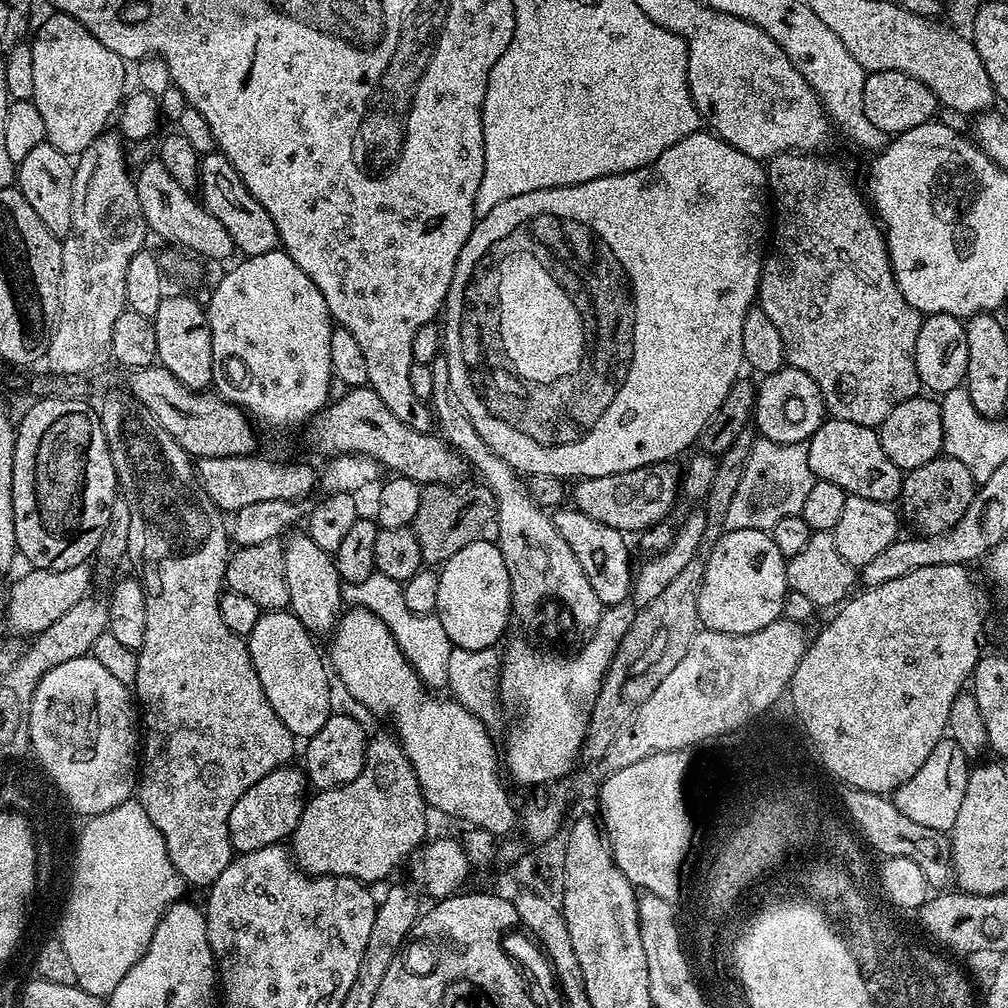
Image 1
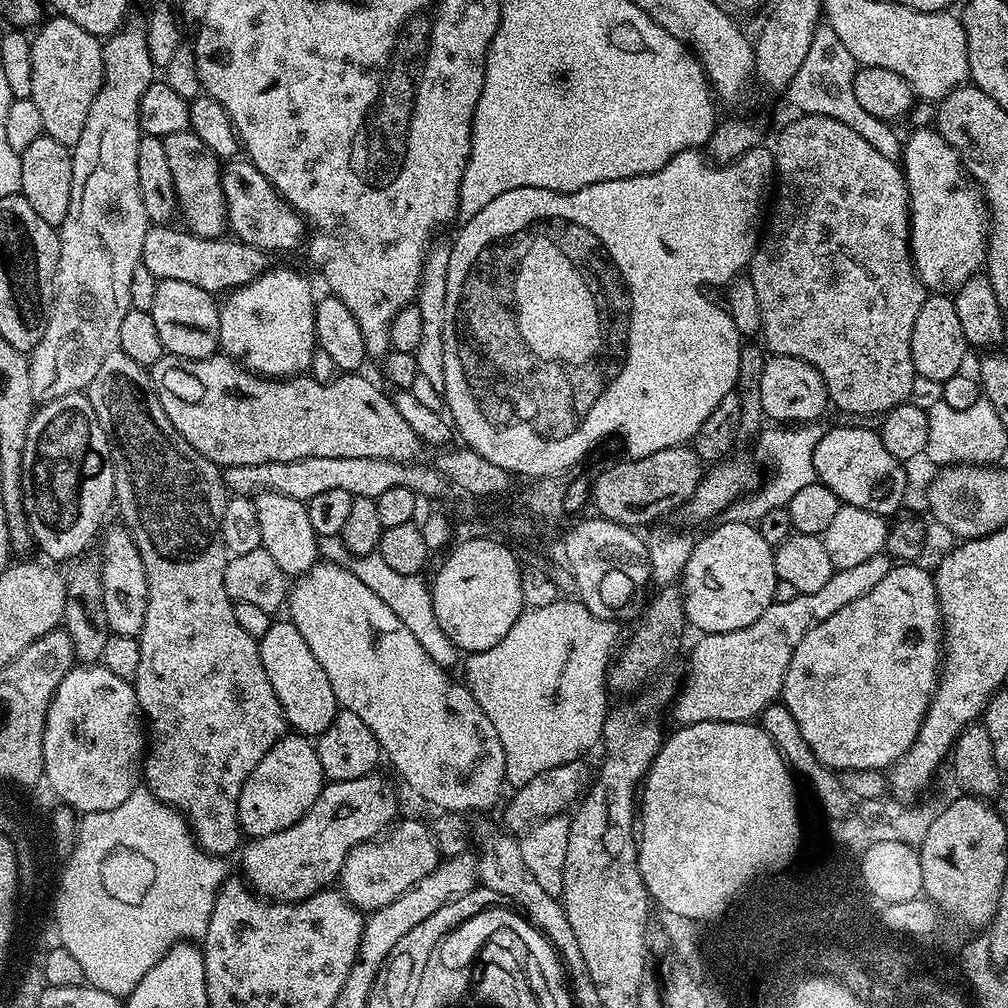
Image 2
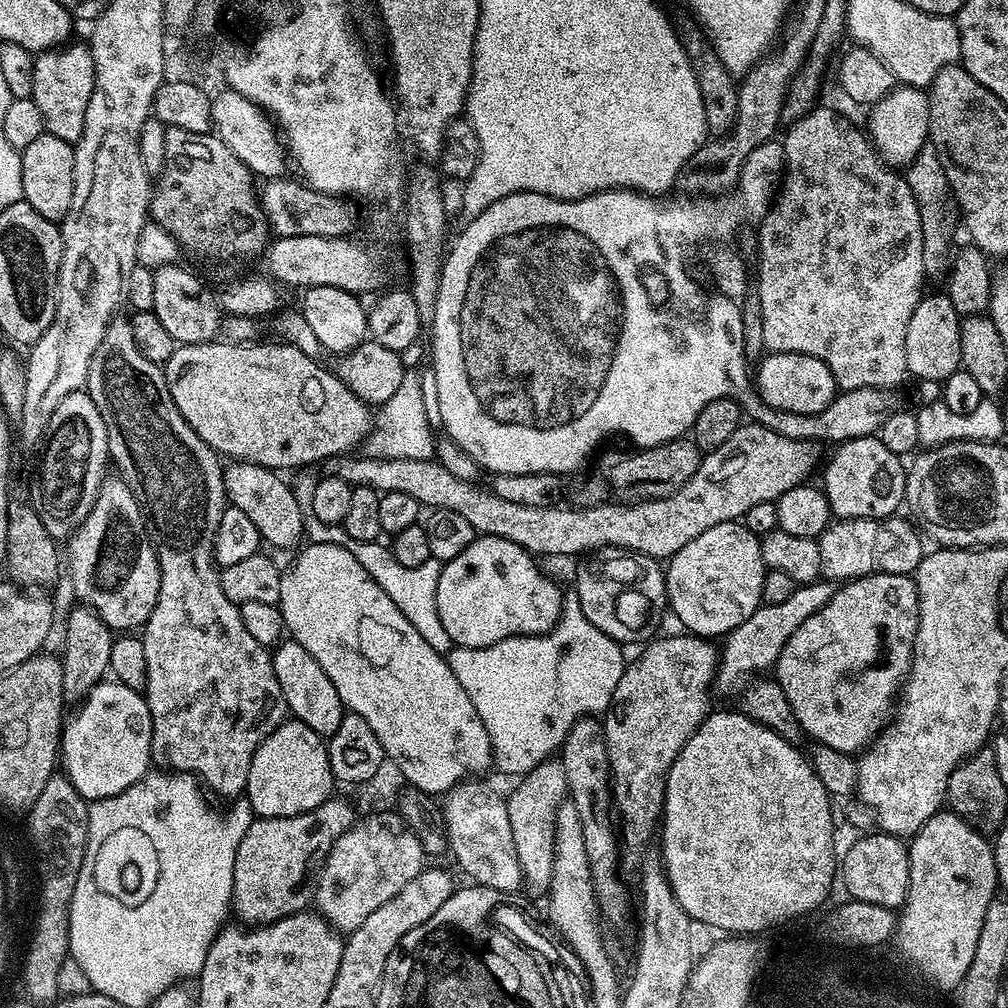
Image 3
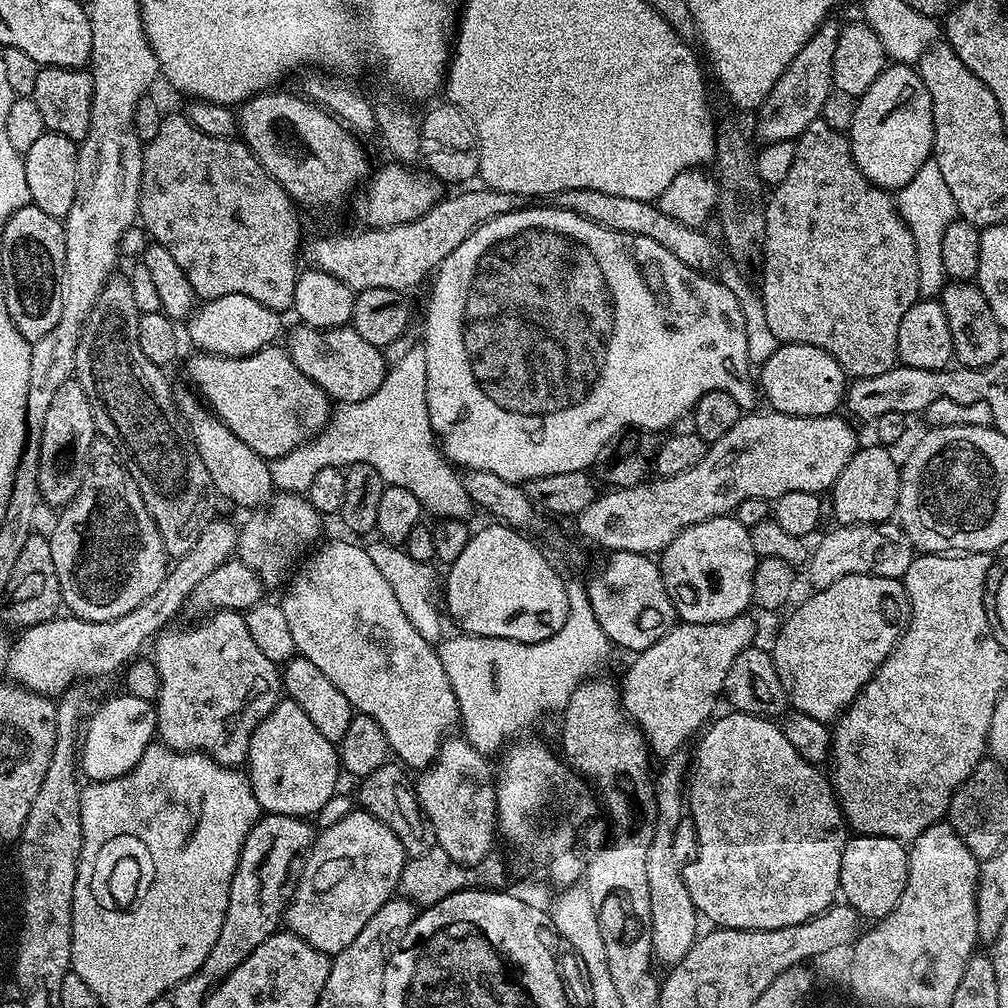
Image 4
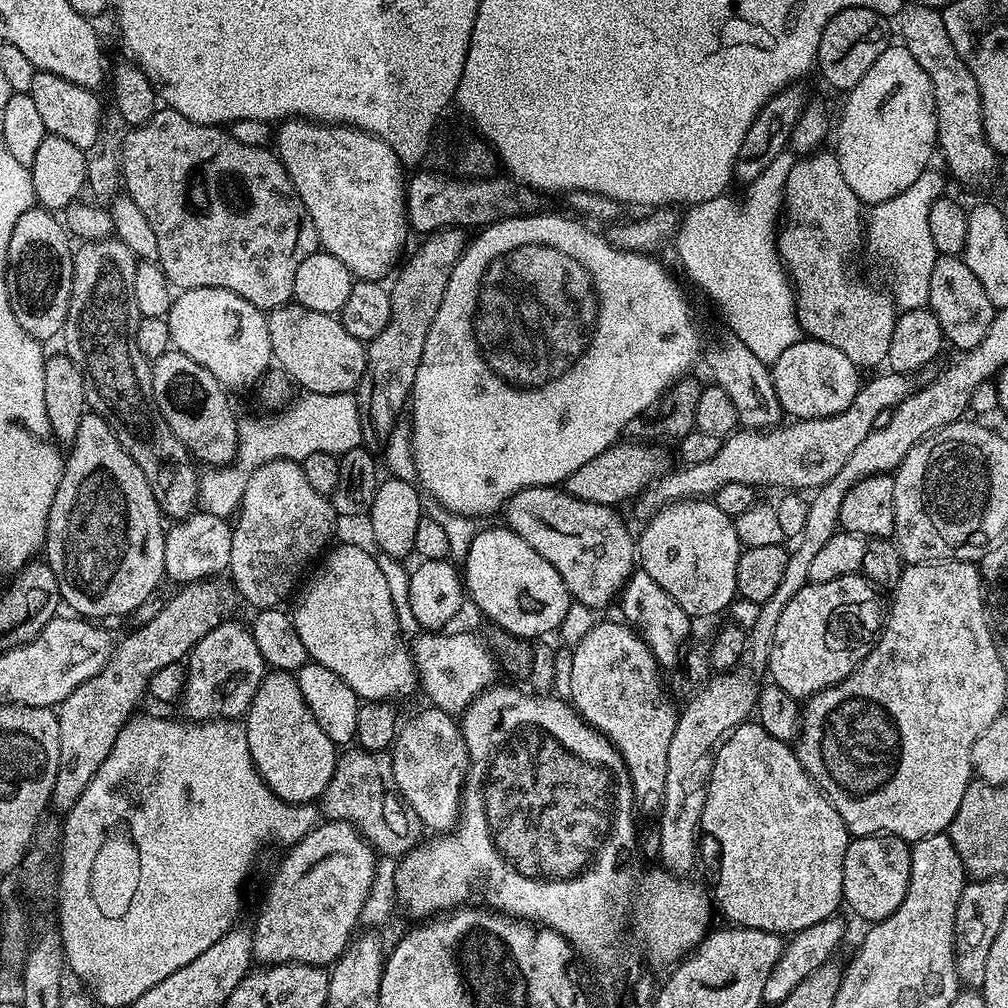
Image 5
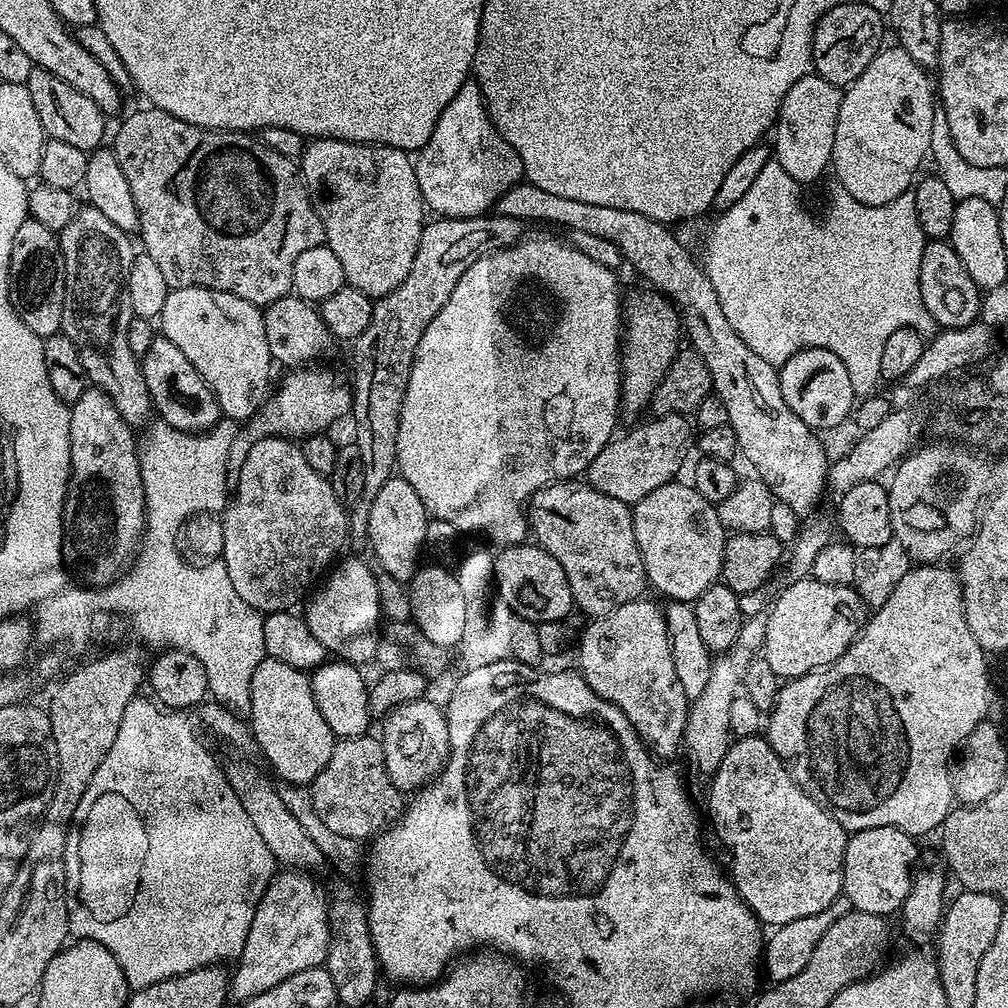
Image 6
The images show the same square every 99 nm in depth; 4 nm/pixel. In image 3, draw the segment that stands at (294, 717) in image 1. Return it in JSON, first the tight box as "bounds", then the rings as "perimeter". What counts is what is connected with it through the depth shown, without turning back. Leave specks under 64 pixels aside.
{"bounds":[271,638,346,736],"perimeter":[[[288,638],[275,645],[271,657],[274,678],[278,678],[287,711],[295,719],[310,726],[310,730],[314,730],[319,736],[332,736],[334,730],[338,730],[338,722],[342,722],[346,709],[338,698],[338,690],[334,690],[334,682],[326,678],[326,670],[318,666],[314,654],[310,654],[310,650],[306,650],[306,646],[302,646],[298,641]]]}

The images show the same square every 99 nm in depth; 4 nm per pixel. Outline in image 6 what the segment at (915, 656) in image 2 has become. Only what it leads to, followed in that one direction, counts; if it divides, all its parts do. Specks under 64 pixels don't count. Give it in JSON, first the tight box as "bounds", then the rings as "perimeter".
{"bounds":[762,578,862,678],"perimeter":[[[805,578],[785,583],[785,585],[784,590],[771,601],[766,612],[762,657],[776,677],[795,678],[827,668],[852,645],[862,627],[862,616],[860,620],[862,603],[856,589],[846,584],[830,586],[826,582]]]}

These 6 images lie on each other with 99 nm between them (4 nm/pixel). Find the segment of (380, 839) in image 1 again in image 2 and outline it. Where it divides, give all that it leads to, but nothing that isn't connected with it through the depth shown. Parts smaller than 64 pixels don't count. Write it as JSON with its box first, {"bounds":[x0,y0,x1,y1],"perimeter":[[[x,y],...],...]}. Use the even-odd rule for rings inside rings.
{"bounds":[239,775,393,904],"perimeter":[[[371,775],[360,780],[331,781],[320,791],[320,799],[312,809],[294,826],[249,839],[239,853],[242,876],[248,887],[269,902],[286,904],[325,891],[331,885],[328,883],[339,877],[350,850],[377,839],[393,823],[392,792],[376,779]],[[339,808],[340,820],[332,816]]]}

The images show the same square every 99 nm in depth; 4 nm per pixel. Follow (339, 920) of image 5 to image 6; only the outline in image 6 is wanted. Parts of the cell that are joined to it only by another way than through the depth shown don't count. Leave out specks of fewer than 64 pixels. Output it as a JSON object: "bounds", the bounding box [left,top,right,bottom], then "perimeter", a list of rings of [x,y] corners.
{"bounds":[230,870,328,1001],"perimeter":[[[280,870],[268,883],[268,889],[258,902],[246,946],[235,961],[236,973],[230,976],[230,996],[233,1001],[249,1000],[274,986],[286,982],[307,968],[321,967],[328,959],[328,901],[323,887],[315,884],[307,872]]]}

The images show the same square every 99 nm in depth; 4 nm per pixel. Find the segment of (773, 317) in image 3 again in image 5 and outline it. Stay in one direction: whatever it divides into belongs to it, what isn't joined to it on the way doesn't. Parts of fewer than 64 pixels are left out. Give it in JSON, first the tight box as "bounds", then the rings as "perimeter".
{"bounds":[776,150,898,370],"perimeter":[[[817,150],[809,155],[801,155],[795,161],[790,170],[790,174],[784,183],[784,206],[782,209],[782,223],[779,225],[776,234],[776,255],[780,257],[780,263],[784,266],[784,271],[788,273],[789,280],[792,281],[792,290],[796,293],[796,317],[800,323],[801,333],[805,337],[813,340],[821,340],[826,342],[826,346],[834,346],[838,350],[842,350],[842,354],[846,354],[846,358],[850,358],[850,362],[854,362],[856,367],[861,370],[867,368],[879,369],[881,365],[888,359],[888,351],[890,350],[890,338],[894,334],[894,326],[896,325],[896,318],[898,309],[896,301],[891,291],[880,288],[875,288],[868,280],[863,280],[858,273],[852,269],[852,259],[856,256],[856,251],[859,250],[860,244],[862,248],[862,241],[866,236],[866,208],[862,204],[854,191],[850,190],[849,183],[846,182],[845,175],[842,174],[842,169],[839,166],[838,158],[835,151]]]}

